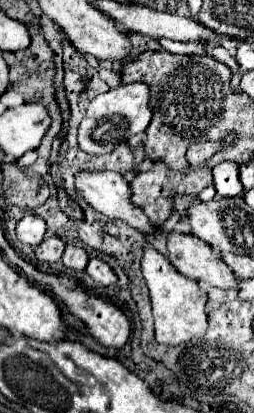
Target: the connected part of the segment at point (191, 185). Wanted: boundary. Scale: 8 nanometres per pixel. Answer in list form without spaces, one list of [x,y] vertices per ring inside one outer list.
[[[205,141],[205,143],[193,143],[189,145],[189,153],[187,153],[187,161],[191,165],[189,173],[179,173],[179,171],[171,171],[165,163],[155,161],[153,167],[145,173],[137,173],[135,179],[131,181],[131,203],[135,207],[141,207],[145,211],[145,215],[151,219],[153,227],[159,227],[169,215],[171,215],[171,197],[185,193],[185,195],[199,195],[201,189],[205,189],[207,185],[213,183],[211,177],[211,169],[203,165],[203,161],[207,161],[209,157],[213,157],[219,149],[221,149],[221,141]]]

